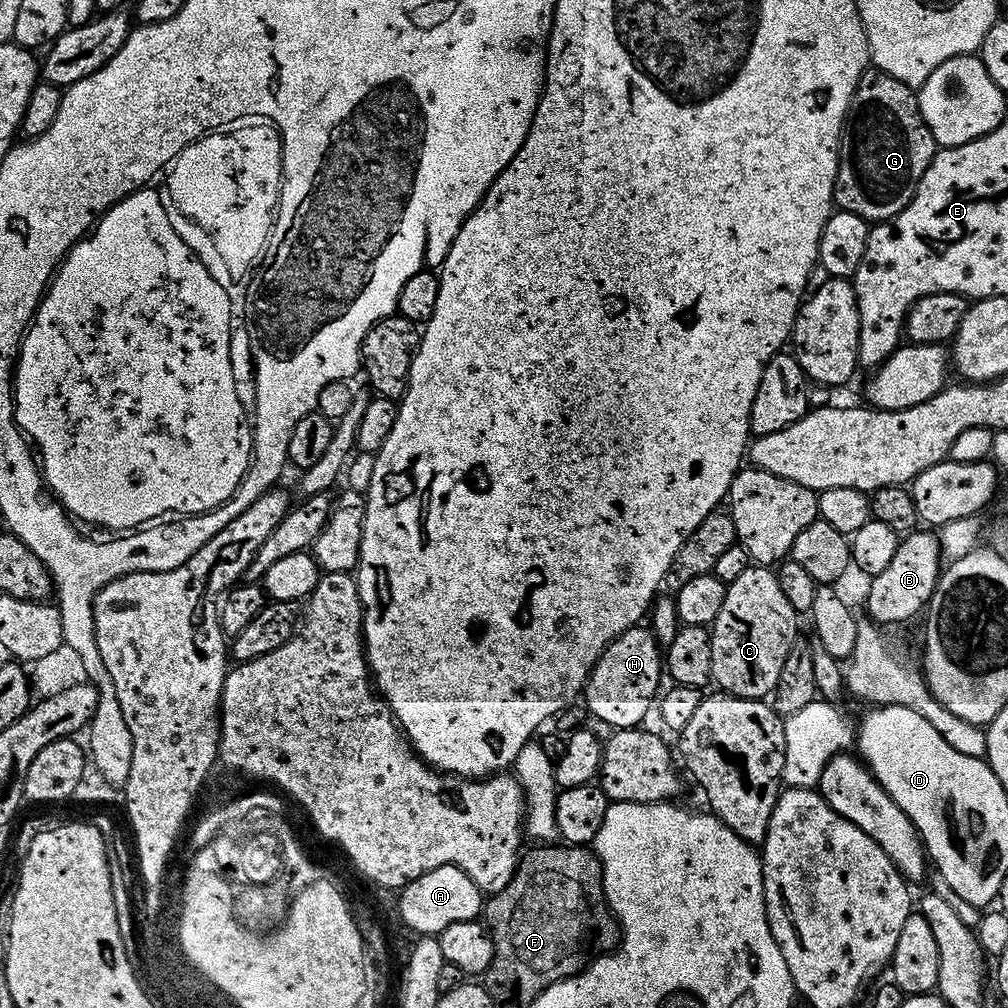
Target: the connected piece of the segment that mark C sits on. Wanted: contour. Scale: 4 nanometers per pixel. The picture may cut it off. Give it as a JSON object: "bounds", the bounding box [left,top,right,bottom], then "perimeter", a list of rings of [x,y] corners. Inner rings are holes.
{"bounds":[710,566,798,700],"perimeter":[[[750,566],[728,584],[726,599],[718,618],[710,626],[712,634],[712,679],[717,689],[747,700],[764,700],[776,690],[782,662],[798,639],[798,614],[790,606],[775,571],[768,566]]]}

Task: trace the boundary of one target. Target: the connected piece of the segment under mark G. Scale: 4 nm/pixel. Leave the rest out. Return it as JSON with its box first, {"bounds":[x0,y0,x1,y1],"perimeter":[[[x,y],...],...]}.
{"bounds":[834,66,938,222],"perimeter":[[[872,66],[861,76],[844,118],[840,166],[836,169],[834,204],[839,211],[858,214],[869,222],[897,216],[911,202],[922,174],[938,151],[920,113],[917,93]]]}

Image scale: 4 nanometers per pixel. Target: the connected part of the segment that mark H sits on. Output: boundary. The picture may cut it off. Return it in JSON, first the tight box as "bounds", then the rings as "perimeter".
{"bounds":[582,627,662,729],"perimeter":[[[651,627],[628,628],[604,647],[604,653],[593,666],[592,673],[588,675],[588,683],[584,686],[582,700],[588,703],[589,710],[602,723],[609,724],[609,729],[639,728],[645,723],[643,720],[647,718],[648,711],[651,708],[653,711],[654,701],[661,691],[660,676],[662,680],[662,645],[656,635],[652,633]]]}

